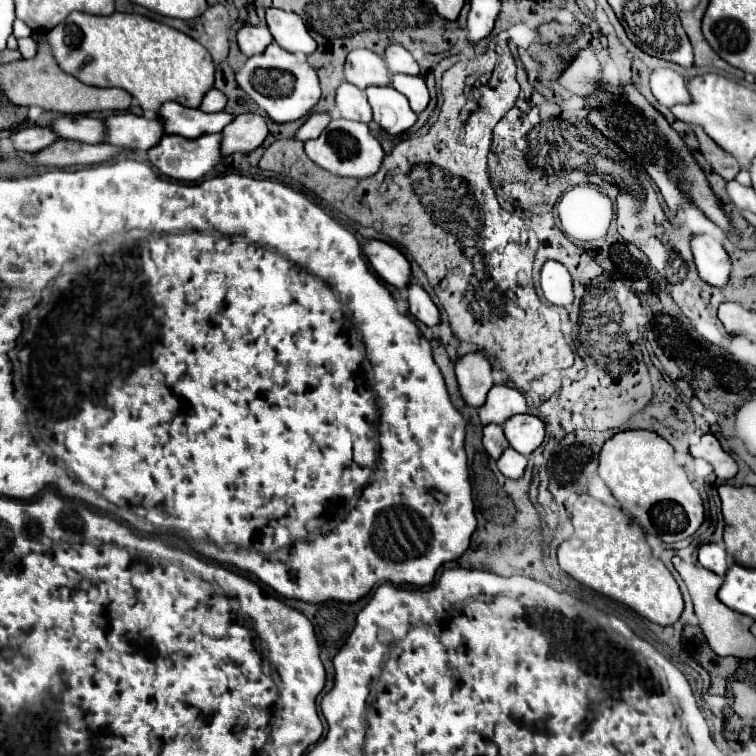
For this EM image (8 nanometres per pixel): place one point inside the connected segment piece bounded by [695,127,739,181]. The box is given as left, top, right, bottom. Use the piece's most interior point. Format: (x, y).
(725, 164)

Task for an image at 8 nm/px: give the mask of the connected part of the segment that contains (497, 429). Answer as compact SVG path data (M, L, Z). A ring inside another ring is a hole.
M485 425L483 427L483 445L485 445L485 451L493 457L493 459L499 459L501 453L507 449L507 441L505 441L505 435L503 435L503 427L501 425Z

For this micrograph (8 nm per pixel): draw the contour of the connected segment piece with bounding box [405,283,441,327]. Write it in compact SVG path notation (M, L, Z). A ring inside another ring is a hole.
M411 283L407 287L407 301L409 301L409 311L411 315L415 315L419 321L423 321L427 327L435 327L441 323L441 315L437 305L431 301L431 297L427 295L425 289L421 289L419 285Z

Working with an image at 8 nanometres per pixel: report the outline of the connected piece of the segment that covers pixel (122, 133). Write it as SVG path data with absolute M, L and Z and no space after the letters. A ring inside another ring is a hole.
M121 113L107 119L107 143L129 149L151 149L165 135L161 119L145 119L133 113Z

